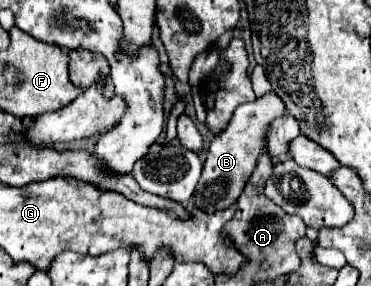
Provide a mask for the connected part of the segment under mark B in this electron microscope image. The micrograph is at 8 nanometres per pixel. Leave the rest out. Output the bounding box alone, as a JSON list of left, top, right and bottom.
[194,93,286,213]

